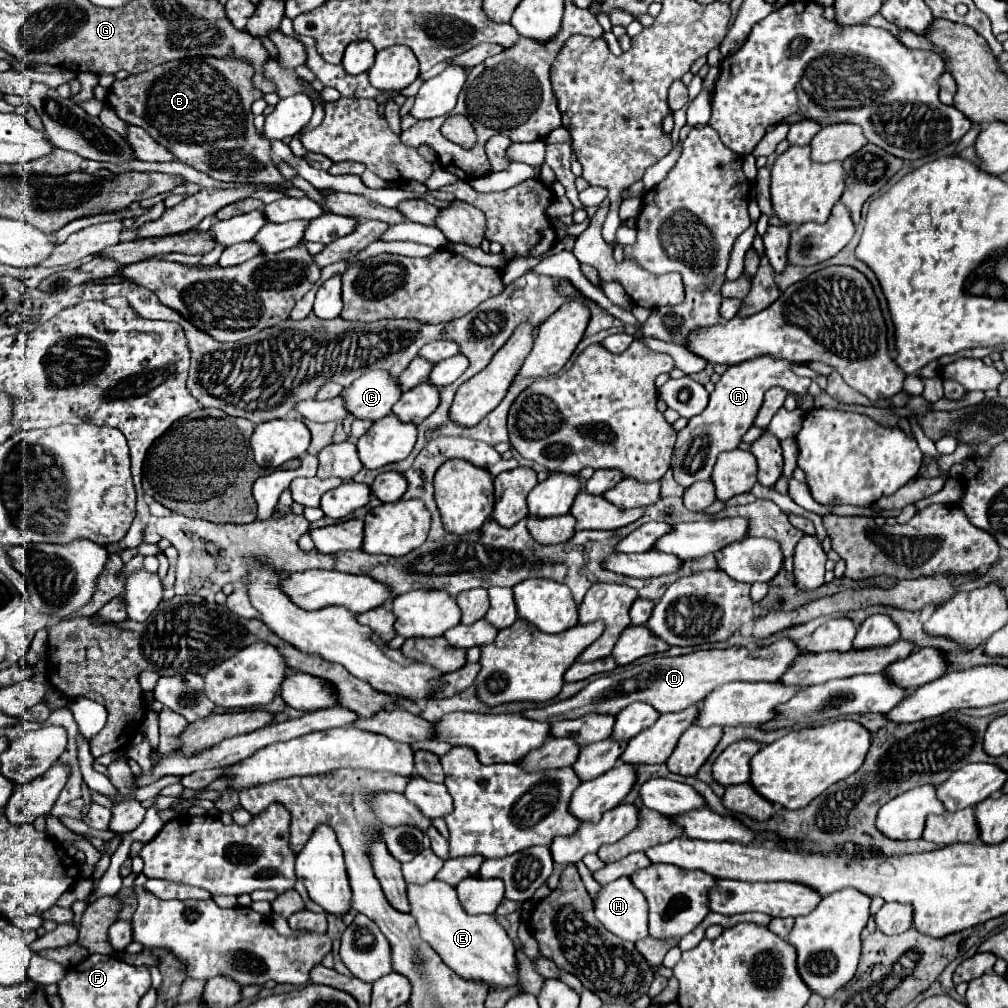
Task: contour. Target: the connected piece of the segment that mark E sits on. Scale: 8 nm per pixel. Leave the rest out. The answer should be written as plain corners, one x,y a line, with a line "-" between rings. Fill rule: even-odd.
430,881
426,885
408,885
408,899
412,907
412,915
418,921
420,937
428,941
442,961
456,971
462,979
484,983
488,991
506,989
506,987
522,987
518,979
518,963
516,963
516,945
504,931
504,927
494,919
494,915
468,915
464,913
456,889
442,883

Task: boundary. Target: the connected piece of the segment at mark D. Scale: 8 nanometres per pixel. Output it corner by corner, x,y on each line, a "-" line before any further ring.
780,639
770,647
760,647
750,653
746,647
728,647
728,649
700,649
680,657
654,657
642,665
636,665
626,671
614,671
590,681
582,691
574,697
546,705
536,709
522,711
528,719
538,719
546,723
578,719
588,713
600,715
616,715
624,707
634,701
642,701
652,705
658,713
682,711
698,701
702,701
716,685
724,685
730,681
778,681
784,671
798,657
798,647
790,639

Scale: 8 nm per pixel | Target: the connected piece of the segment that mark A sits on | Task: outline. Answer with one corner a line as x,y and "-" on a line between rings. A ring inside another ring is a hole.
756,357
728,367
716,383
716,389
710,393
708,407
700,415
692,417
688,425
678,433
676,449
672,455
672,471
676,483
680,483
682,487
690,487
696,481
710,479
716,457
722,451
732,451
738,447
740,437
754,423
762,397
770,387
778,385
796,397
806,397
810,383
810,379
798,377
792,371
792,363
776,357

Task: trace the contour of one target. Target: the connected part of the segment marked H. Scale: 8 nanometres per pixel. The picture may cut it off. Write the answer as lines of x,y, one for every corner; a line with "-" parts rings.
628,877
604,885
594,911
596,919
622,941
636,943
648,935
648,903

